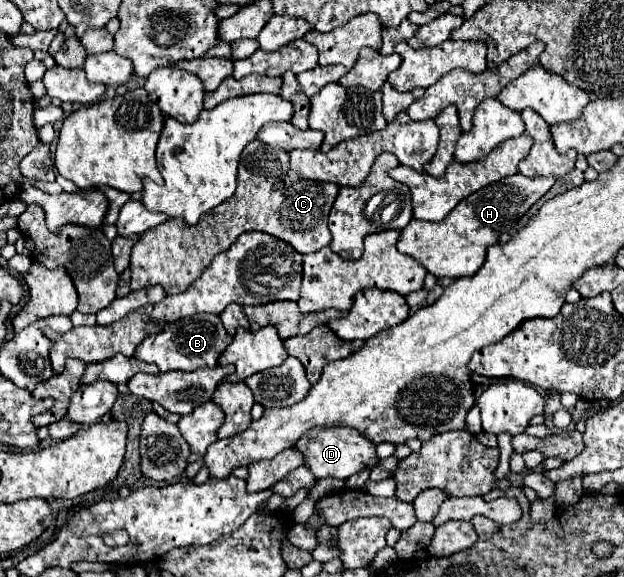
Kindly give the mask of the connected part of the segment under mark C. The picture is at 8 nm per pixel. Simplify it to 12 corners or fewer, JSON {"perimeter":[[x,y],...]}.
{"perimeter":[[253,140],[229,200],[169,218],[131,252],[131,290],[185,292],[251,230],[299,254],[329,246],[339,186],[275,190],[289,154]]}

